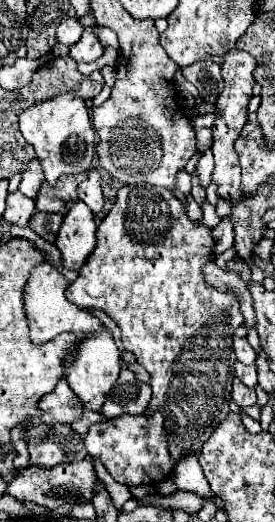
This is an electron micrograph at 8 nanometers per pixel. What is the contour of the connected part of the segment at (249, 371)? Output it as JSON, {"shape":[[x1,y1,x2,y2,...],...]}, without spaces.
{"shape":[[236,361,234,373,236,373,236,377,238,377,244,385,256,387,256,367,254,367,254,365,244,365,244,363]]}

